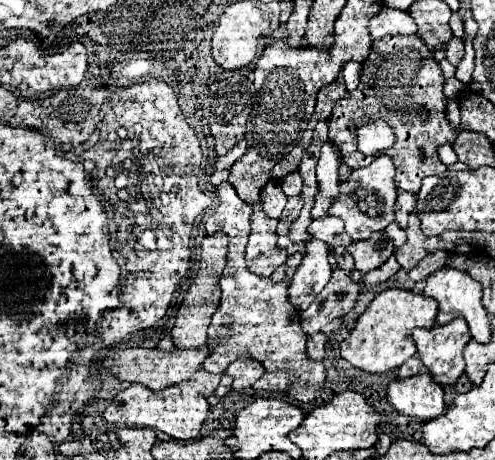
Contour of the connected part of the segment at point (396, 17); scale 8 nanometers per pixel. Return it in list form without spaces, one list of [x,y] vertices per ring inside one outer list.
[[[382,6],[378,16],[372,16],[370,20],[370,36],[378,40],[388,34],[416,34],[416,24],[412,16],[404,10]]]

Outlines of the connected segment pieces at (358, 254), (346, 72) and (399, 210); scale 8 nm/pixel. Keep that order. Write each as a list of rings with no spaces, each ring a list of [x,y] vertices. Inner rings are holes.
[[[374,232],[368,240],[352,242],[346,250],[352,254],[356,270],[366,274],[390,258],[390,254],[394,252],[394,244],[392,240],[388,240],[386,232]]]
[[[348,62],[342,68],[342,76],[344,76],[344,84],[348,90],[354,90],[358,86],[360,80],[360,64],[358,62]]]
[[[398,192],[398,198],[396,198],[396,222],[406,228],[406,222],[408,222],[408,214],[414,212],[414,206],[416,206],[416,198],[414,194],[408,194],[408,192]]]

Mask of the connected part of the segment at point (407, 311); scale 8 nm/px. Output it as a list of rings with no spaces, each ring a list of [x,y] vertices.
[[[388,288],[380,292],[370,302],[370,306],[360,314],[346,340],[340,342],[340,354],[352,366],[364,372],[372,374],[390,372],[416,354],[416,344],[412,342],[412,330],[432,328],[436,324],[436,314],[438,314],[438,302],[434,298],[426,298],[422,294],[414,294],[400,288]]]

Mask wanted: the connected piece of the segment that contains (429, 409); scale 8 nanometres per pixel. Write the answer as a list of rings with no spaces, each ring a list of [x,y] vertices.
[[[428,372],[390,382],[388,400],[400,414],[420,420],[432,420],[440,416],[446,408],[444,390],[432,380]]]

